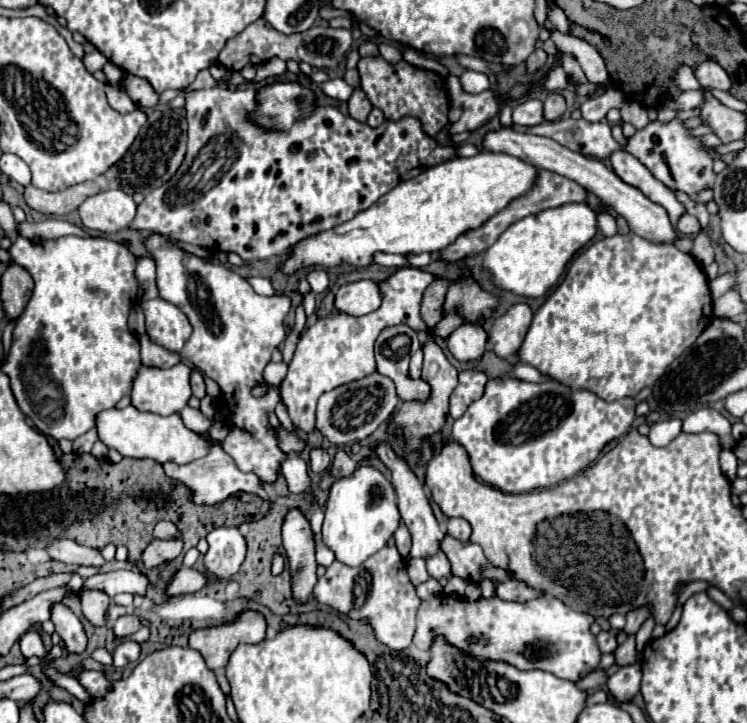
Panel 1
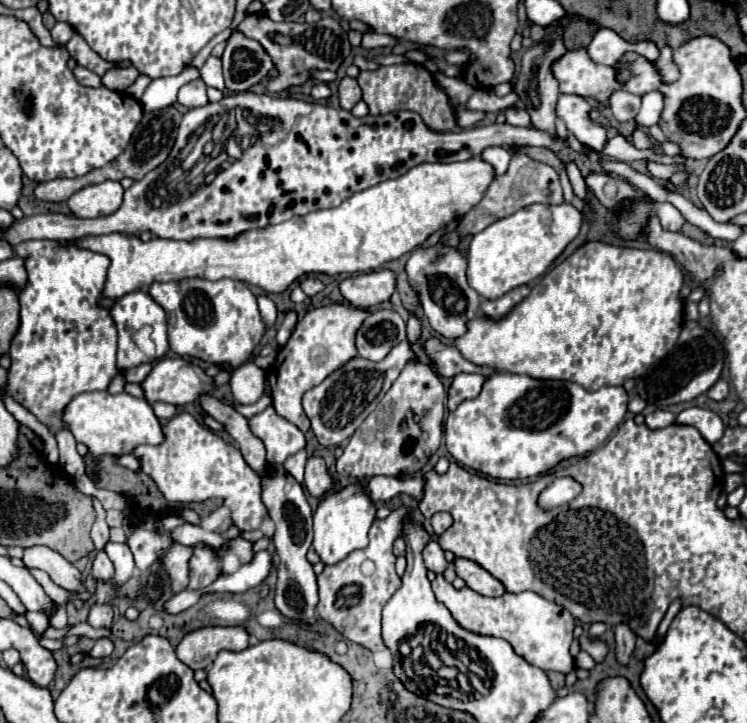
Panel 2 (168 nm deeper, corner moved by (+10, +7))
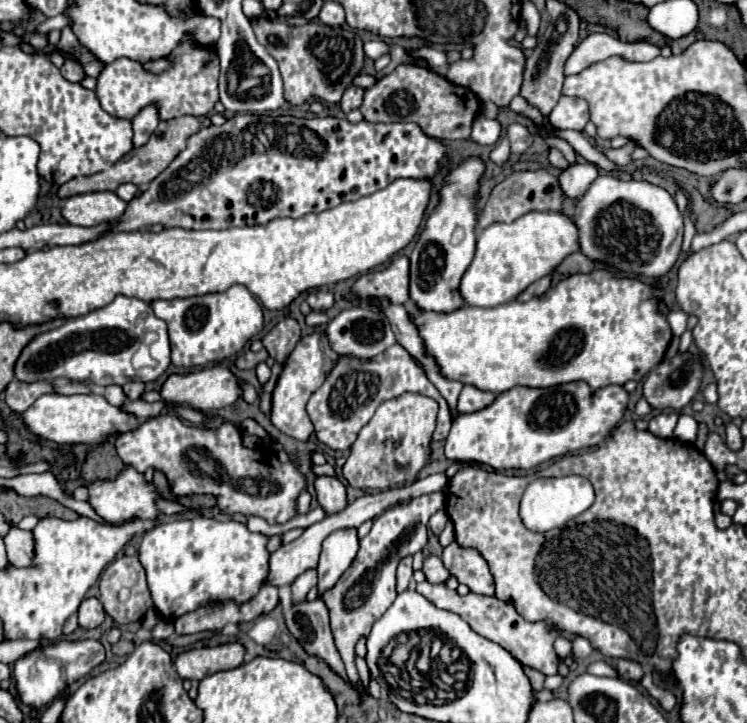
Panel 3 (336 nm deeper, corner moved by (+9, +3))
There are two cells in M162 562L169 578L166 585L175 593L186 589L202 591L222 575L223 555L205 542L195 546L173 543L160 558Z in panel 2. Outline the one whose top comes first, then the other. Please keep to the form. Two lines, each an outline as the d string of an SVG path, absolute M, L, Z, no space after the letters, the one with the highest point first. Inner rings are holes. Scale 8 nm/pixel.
M199 542L192 546L189 558L188 589L202 591L222 575L223 555L218 554L211 544Z
M173 543L170 550L165 552L160 558L160 564L163 562L163 568L167 572L169 582L166 585L175 593L188 589L189 583L189 558L192 555L192 546L183 546Z

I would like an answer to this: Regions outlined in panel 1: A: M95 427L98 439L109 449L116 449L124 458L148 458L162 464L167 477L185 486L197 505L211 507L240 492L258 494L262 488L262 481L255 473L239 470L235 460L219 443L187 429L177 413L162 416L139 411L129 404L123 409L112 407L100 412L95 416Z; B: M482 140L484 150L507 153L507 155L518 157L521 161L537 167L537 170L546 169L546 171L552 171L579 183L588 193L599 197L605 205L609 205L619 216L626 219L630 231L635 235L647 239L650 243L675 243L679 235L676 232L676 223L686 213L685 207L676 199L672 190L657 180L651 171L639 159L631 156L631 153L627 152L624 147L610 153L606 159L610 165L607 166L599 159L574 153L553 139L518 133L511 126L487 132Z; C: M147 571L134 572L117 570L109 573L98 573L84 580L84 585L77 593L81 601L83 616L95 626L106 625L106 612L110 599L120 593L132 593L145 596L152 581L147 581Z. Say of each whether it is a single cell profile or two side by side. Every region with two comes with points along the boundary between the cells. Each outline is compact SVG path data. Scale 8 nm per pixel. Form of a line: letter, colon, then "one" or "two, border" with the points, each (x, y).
A: two, border (212, 441), (203, 456), (183, 464), (170, 460), (161, 463)
B: two, border (609, 166), (628, 184), (632, 184), (660, 204), (675, 226)
C: two, border (83, 587), (100, 589), (110, 598)

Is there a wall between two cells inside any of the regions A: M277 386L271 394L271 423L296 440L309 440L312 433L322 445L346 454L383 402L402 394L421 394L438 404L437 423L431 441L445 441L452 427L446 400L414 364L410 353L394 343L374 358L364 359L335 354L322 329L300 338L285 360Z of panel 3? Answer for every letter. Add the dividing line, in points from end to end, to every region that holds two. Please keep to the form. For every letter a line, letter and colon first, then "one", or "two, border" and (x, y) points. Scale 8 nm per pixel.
A: two, border (339, 355), (331, 370), (311, 394), (305, 406), (306, 413), (315, 431)

